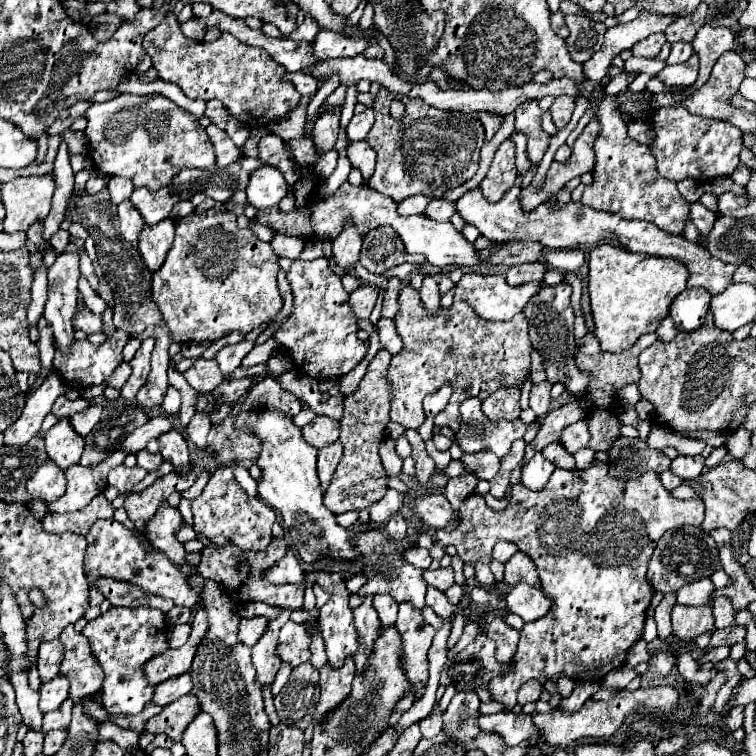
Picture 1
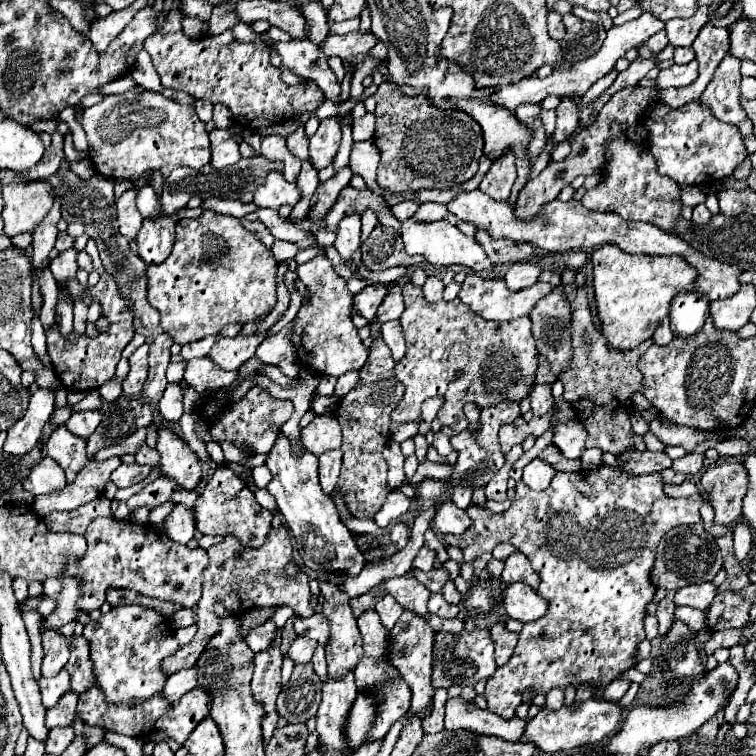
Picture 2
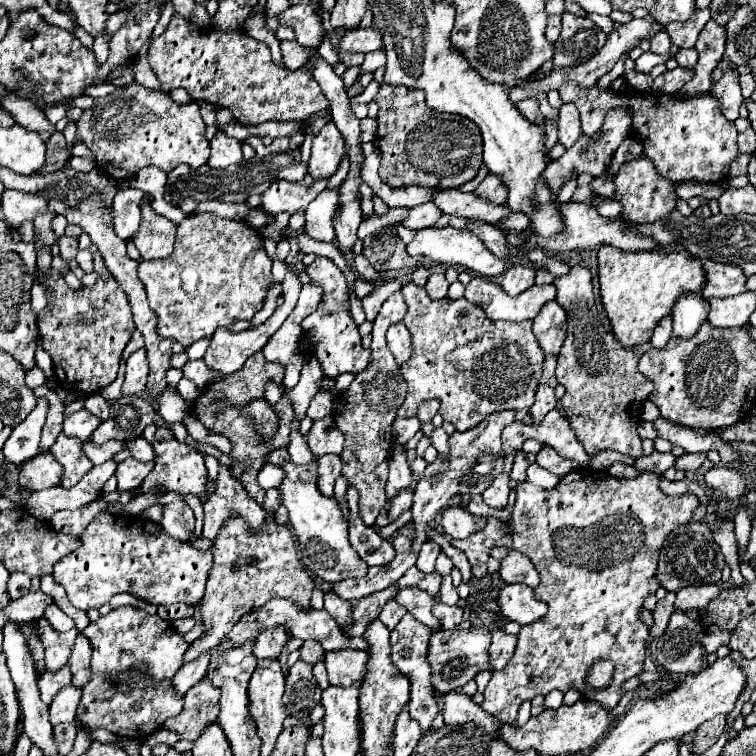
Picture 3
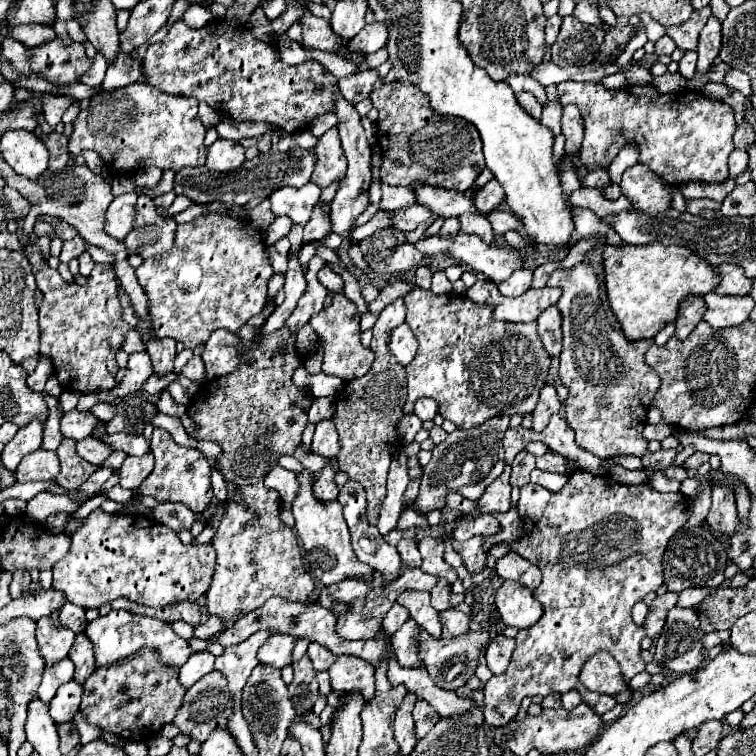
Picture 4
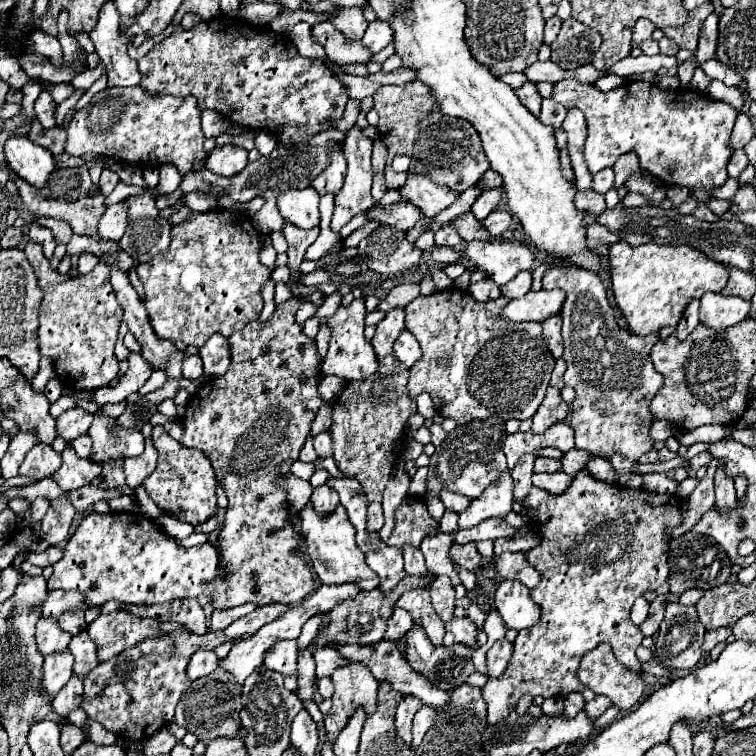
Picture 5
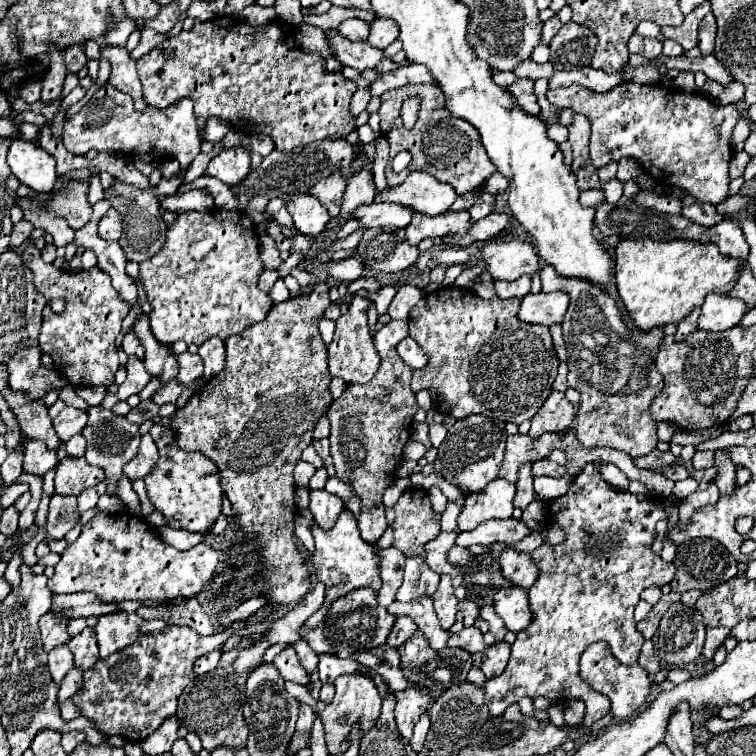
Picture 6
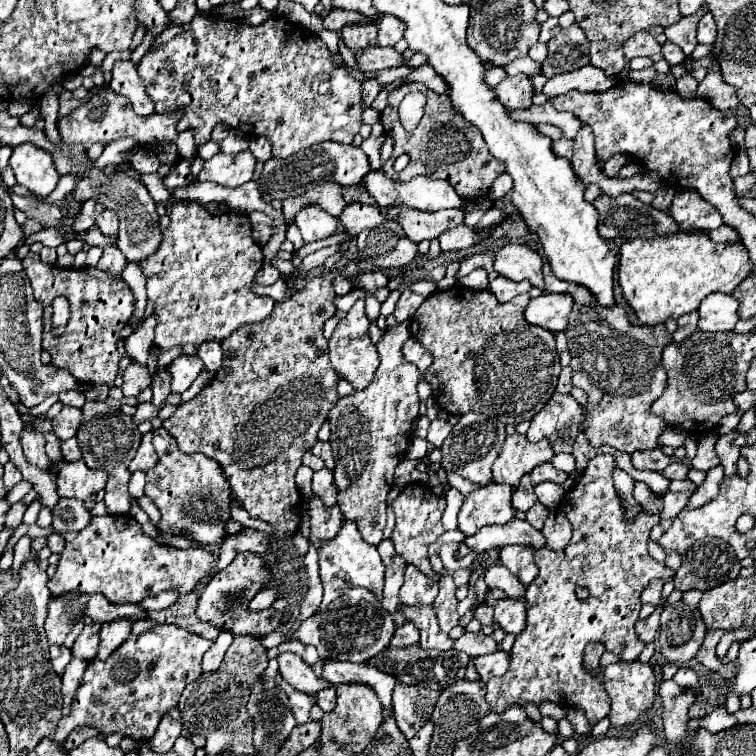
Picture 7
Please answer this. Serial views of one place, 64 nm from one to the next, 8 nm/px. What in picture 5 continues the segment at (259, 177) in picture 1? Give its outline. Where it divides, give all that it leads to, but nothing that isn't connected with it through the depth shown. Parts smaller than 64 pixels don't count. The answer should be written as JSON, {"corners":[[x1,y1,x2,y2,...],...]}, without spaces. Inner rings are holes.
{"corners":[[312,186,304,190,288,190,280,194,276,200,282,218,296,224,298,228,312,228,320,224,318,212,320,196,316,194,316,190,312,190]]}

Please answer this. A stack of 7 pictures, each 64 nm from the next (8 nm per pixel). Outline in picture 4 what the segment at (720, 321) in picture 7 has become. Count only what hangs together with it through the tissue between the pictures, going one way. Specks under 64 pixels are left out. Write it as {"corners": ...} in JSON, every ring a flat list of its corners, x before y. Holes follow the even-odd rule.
{"corners":[[704,294,706,300,706,314,704,320,714,328,728,328,728,326,740,326,748,320,754,302,752,296,720,296,720,294]]}

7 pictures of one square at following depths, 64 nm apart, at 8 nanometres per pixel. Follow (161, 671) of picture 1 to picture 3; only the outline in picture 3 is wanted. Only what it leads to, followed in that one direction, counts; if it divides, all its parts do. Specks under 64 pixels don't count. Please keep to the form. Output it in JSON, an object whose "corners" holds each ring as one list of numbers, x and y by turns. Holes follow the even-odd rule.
{"corners":[[268,512,268,526,264,526,258,534,248,534,246,522,242,518,232,516,216,536,214,546,210,548,214,554,214,564,208,574,206,594,198,604,198,612,206,630,198,640,194,640,188,646,184,654,184,664,192,658,198,658,204,652,210,652,210,648,216,646,244,614,248,614,254,608,260,608,270,598,280,596,300,606,302,610,312,608,310,594,314,582,310,574,304,570,302,562,298,560,290,528,274,524,272,516,274,514]]}

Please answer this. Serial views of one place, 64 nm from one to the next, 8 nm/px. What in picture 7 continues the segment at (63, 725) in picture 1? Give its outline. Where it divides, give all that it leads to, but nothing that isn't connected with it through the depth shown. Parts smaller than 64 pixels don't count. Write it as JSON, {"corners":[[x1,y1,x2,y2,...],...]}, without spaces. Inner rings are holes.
{"corners":[[74,658,66,666,66,672,62,676,62,694,64,696,74,696,74,692,78,690,80,682,82,682,82,674,84,674,86,666,88,666,88,662,86,660,80,660,80,658]]}

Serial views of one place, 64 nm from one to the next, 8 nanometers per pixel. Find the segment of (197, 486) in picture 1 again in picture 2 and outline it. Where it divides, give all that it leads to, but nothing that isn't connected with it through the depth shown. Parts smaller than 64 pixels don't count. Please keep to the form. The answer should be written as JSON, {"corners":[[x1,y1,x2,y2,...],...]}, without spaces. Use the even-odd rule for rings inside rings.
{"corners":[[198,488,196,490,176,490,170,501,175,504,180,503,184,504,184,506,192,506,198,496,200,496,200,490]]}

